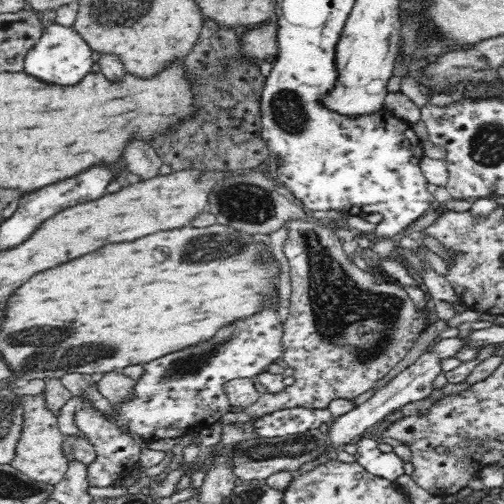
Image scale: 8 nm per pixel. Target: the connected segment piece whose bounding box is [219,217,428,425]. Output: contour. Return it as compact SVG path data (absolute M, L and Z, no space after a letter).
M310 217L307 218L288 218L286 222L282 222L282 226L288 230L288 238L284 242L282 248L284 253L286 253L286 258L288 258L288 262L290 263L290 279L292 279L292 294L289 302L291 305L289 306L289 316L288 319L283 324L283 334L282 334L282 360L287 363L289 367L291 367L293 371L292 379L289 381L288 386L284 392L280 394L276 394L273 397L264 393L260 396L259 400L251 404L249 407L245 407L243 411L232 412L230 411L228 414L222 416L219 420L223 425L224 424L232 424L232 422L248 422L253 417L261 417L272 412L276 412L276 410L284 410L284 408L316 408L323 409L328 408L328 404L332 402L332 400L336 399L347 399L350 401L360 394L364 394L364 392L368 392L371 390L372 386L380 380L380 378L384 378L400 360L404 360L404 356L406 356L406 352L412 348L414 342L418 340L419 335L428 327L428 321L424 320L424 314L418 313L417 306L411 300L410 296L403 290L403 288L397 282L384 282L381 284L377 284L376 278L369 272L362 272L360 268L357 268L354 265L353 260L348 258L346 254L344 254L344 250L342 249L342 244L344 240L344 236L338 232L336 232L332 228L326 228L322 221L318 222L316 220L312 220Z

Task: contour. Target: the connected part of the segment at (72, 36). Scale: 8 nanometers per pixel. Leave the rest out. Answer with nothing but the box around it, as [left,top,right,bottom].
[23,22,90,86]

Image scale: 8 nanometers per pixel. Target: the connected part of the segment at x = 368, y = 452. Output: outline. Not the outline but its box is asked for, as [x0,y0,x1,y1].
[355,438,404,481]

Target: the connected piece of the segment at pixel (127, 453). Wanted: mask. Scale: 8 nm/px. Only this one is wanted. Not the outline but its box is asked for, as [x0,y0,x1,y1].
[74,396,140,487]

